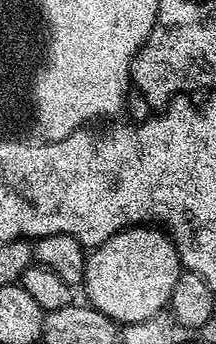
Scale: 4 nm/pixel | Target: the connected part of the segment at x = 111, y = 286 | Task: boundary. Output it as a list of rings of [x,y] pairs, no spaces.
[[[133,226],[124,228],[87,253],[82,289],[91,307],[123,326],[165,311],[181,271],[176,241],[167,232],[156,226]]]

